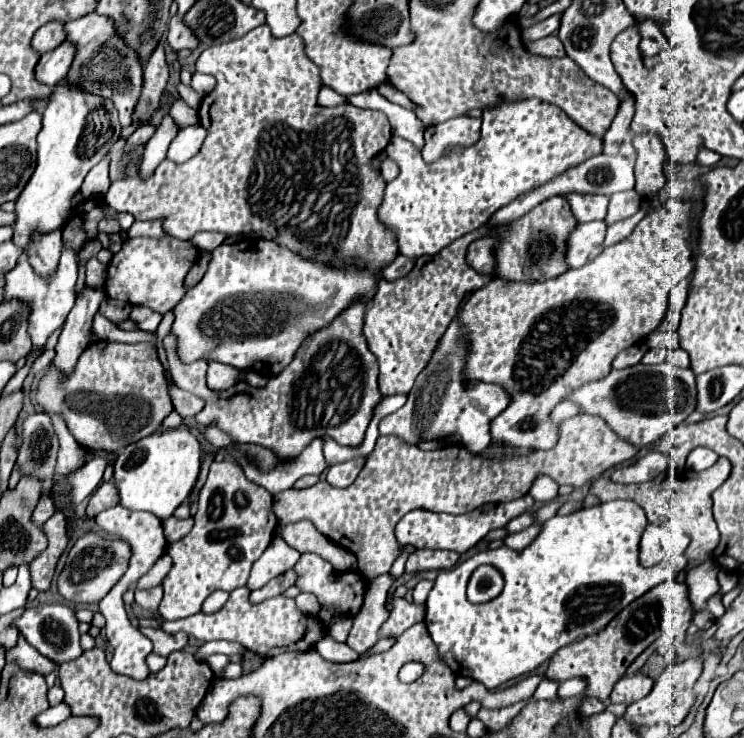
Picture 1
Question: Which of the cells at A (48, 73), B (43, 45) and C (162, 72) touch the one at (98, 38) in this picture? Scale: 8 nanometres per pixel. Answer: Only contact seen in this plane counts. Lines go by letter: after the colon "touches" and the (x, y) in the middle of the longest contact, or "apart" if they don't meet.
A: touches (73, 56)
B: touches (64, 30)
C: touches (140, 93)

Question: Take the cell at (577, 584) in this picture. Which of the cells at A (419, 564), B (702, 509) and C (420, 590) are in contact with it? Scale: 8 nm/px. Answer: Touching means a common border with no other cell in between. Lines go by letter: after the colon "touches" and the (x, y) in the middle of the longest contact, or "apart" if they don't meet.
A: touches (449, 568)
B: touches (676, 540)
C: touches (429, 592)

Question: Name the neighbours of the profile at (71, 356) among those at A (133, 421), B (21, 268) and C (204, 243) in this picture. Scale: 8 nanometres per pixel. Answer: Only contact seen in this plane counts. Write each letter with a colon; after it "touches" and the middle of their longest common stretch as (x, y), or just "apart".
A: touches (74, 367)
B: touches (70, 310)
C: apart

